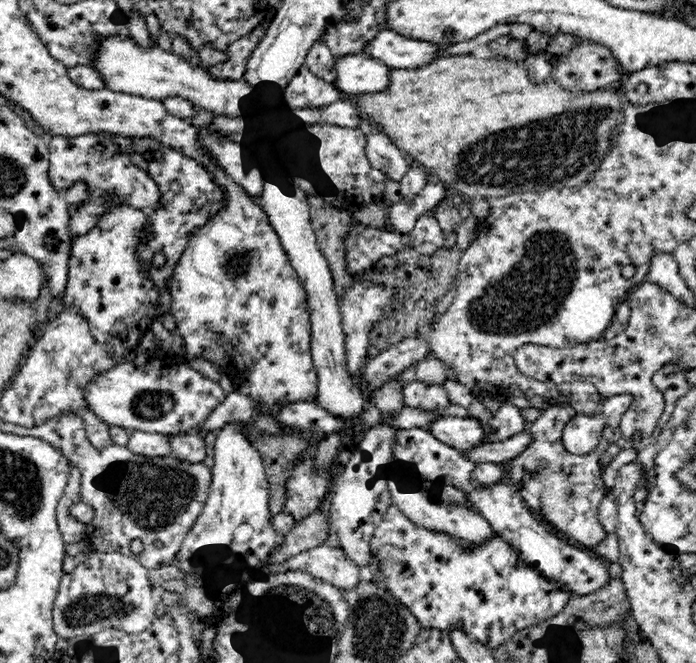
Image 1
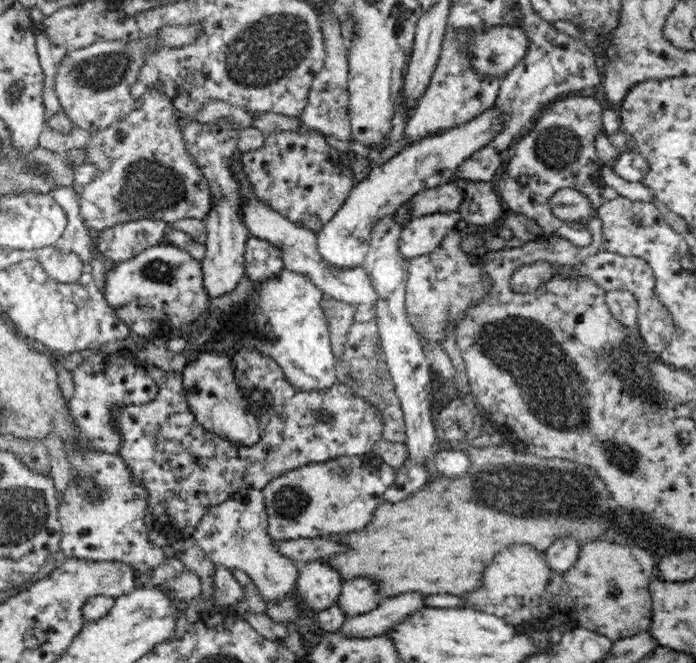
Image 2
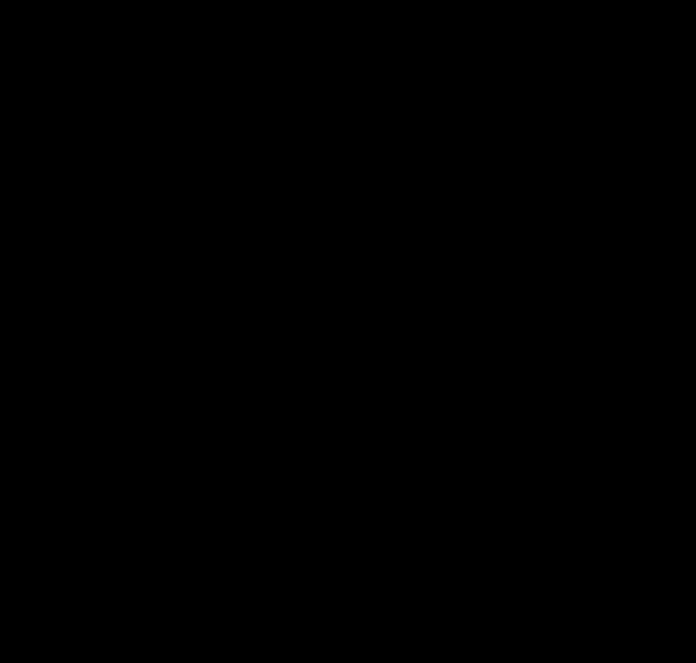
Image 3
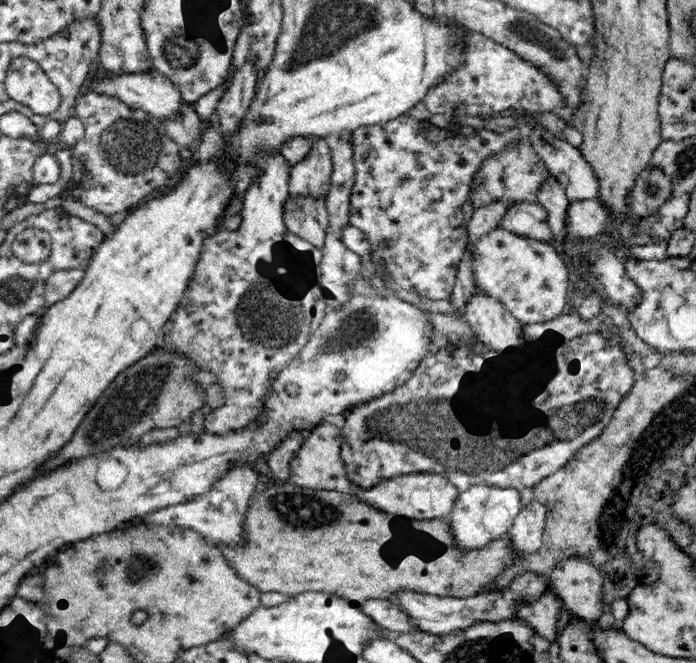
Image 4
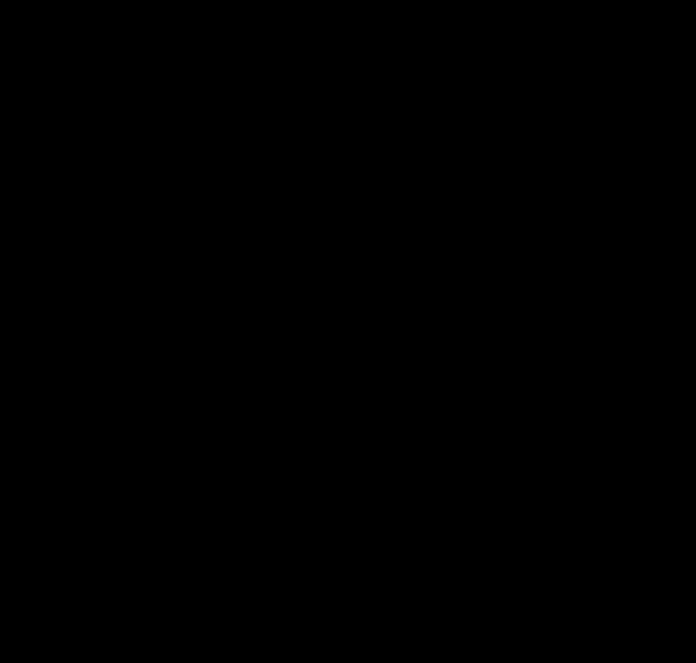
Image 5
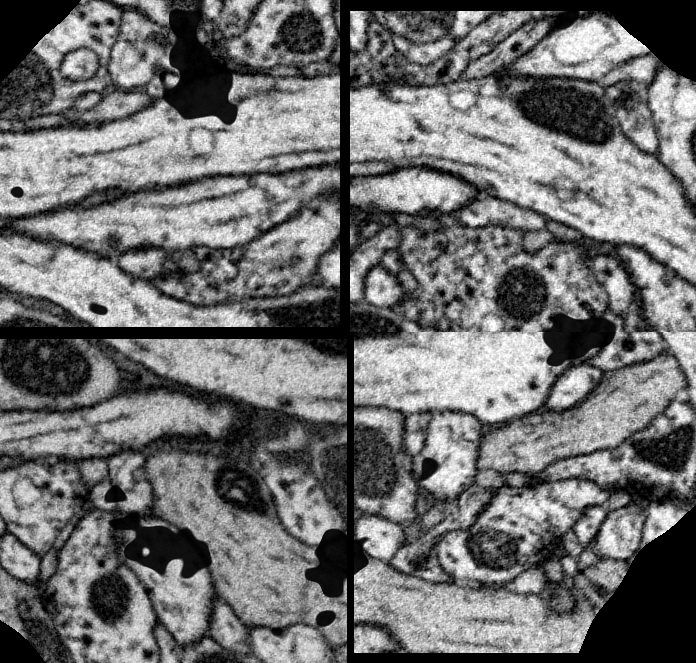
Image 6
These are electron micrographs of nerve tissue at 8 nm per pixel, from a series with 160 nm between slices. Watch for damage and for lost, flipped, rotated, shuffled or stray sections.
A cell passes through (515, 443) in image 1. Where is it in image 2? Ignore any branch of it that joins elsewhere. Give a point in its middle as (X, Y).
(447, 197)

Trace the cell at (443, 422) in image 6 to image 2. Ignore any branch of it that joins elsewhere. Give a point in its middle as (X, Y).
(211, 146)

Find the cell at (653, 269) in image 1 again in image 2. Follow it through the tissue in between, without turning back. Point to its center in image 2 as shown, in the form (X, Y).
(635, 229)

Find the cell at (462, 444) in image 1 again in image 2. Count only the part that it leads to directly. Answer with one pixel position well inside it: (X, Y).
(419, 237)

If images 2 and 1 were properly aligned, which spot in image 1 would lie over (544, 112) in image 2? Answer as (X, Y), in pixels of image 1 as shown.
(563, 533)

